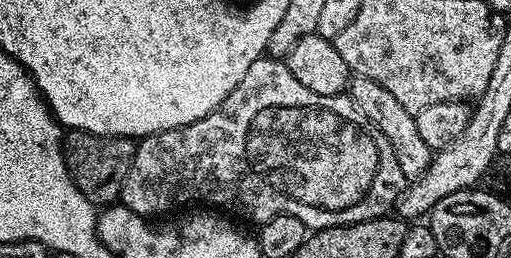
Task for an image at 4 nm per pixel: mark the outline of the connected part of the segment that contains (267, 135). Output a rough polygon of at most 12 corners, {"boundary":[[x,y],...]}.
{"boundary":[[262,57],[144,136],[120,202],[254,225],[388,216],[407,180],[348,94]]}

